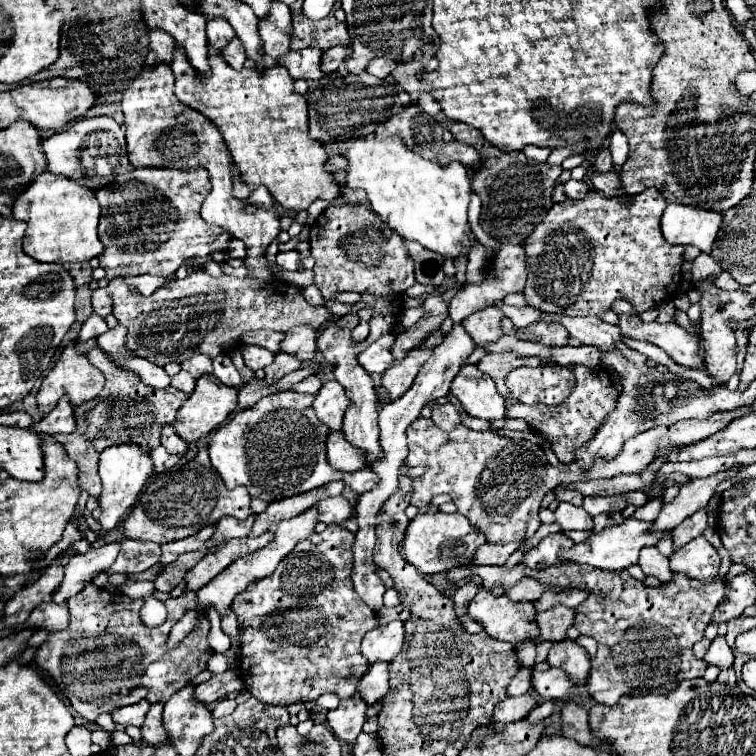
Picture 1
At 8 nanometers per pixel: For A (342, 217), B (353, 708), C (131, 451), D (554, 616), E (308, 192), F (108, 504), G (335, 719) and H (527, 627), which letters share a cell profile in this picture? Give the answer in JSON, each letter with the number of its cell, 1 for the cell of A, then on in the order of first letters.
{"A":1,"B":2,"C":3,"D":4,"E":5,"F":3,"G":2,"H":6}

